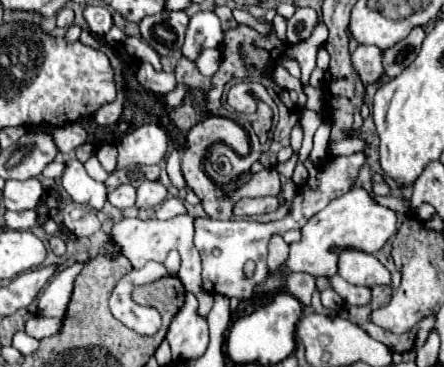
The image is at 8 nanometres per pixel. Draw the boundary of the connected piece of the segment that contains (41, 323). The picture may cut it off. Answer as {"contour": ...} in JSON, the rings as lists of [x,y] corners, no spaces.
{"contour":[[[33,317],[25,325],[25,333],[35,339],[45,339],[51,335],[57,335],[61,331],[59,321],[47,321],[47,317]]]}

